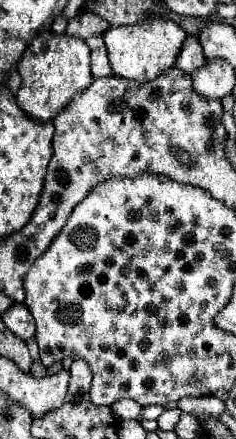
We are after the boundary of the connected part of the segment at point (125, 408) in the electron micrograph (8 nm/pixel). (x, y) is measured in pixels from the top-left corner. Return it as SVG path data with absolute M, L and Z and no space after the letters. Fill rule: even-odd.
M122 399L122 401L116 401L112 405L114 409L114 417L118 417L120 421L124 419L134 419L134 421L142 421L142 405L136 403L134 399Z

